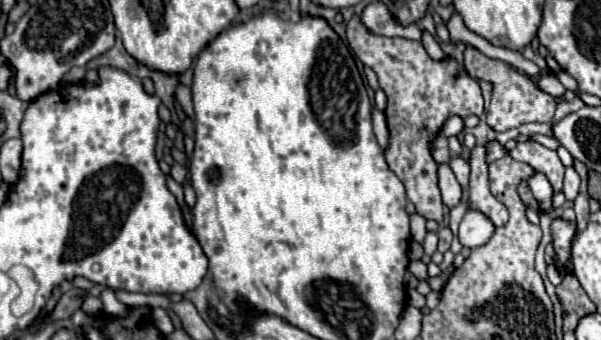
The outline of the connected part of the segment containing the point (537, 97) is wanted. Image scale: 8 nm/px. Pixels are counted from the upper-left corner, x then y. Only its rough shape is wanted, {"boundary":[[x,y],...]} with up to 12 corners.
{"boundary":[[464,51],[472,79],[494,85],[488,125],[550,123],[556,99],[508,63]]}

